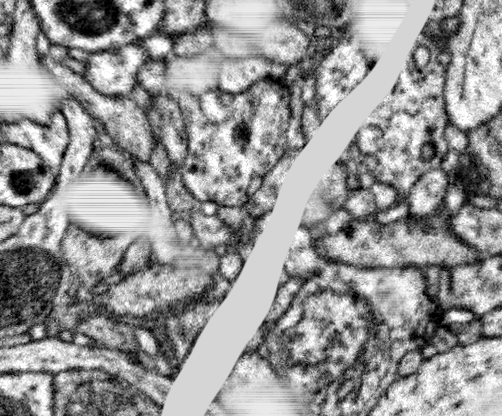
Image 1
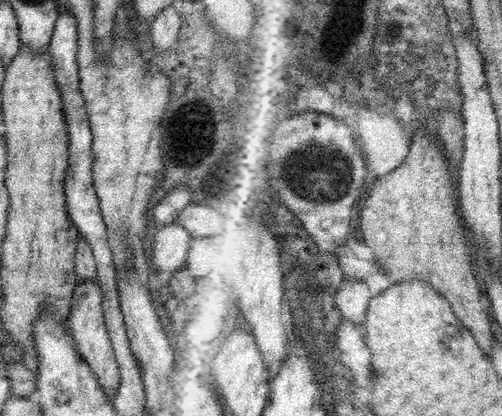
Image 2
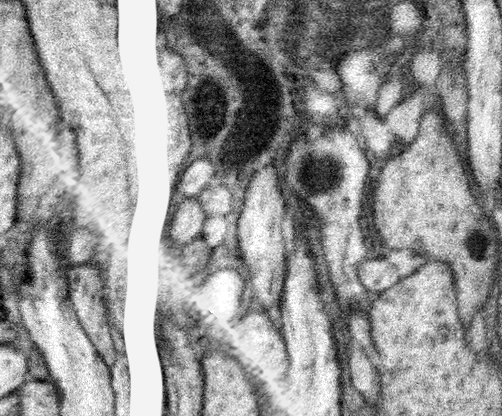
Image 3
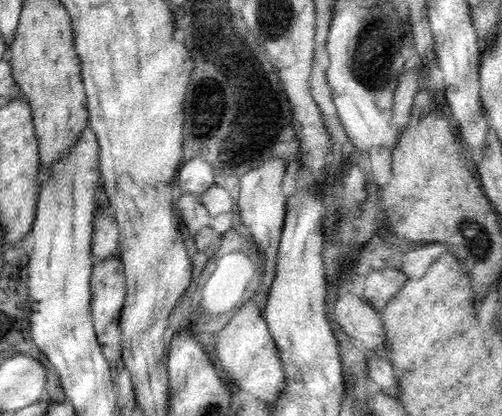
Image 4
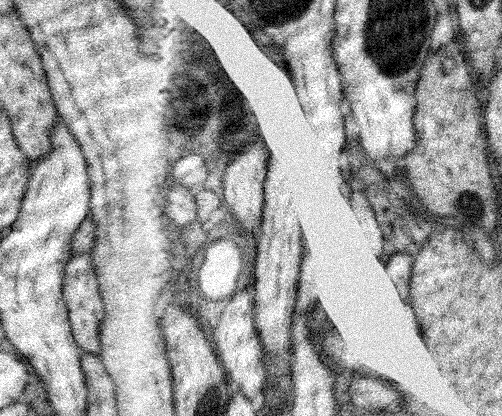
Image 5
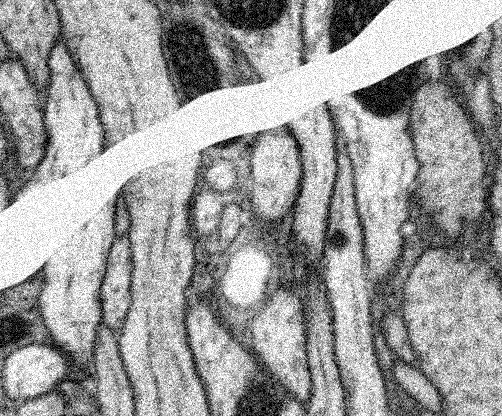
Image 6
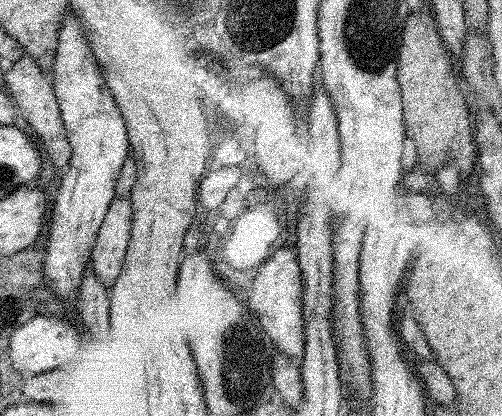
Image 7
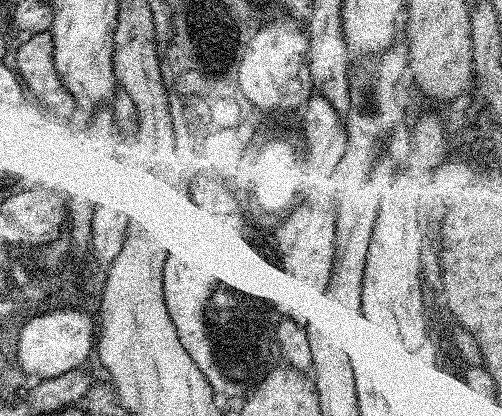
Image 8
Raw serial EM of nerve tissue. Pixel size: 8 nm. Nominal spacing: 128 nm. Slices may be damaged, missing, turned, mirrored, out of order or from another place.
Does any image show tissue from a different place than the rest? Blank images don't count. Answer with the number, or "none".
1

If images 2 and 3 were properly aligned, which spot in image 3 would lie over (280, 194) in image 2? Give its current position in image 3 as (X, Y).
(285, 191)

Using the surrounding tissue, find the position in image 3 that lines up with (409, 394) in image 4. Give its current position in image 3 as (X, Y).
(400, 379)

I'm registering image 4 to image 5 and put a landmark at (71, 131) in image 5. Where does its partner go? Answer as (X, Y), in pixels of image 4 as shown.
(94, 104)

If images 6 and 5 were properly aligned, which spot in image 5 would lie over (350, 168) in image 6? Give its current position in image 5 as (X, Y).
(356, 131)

